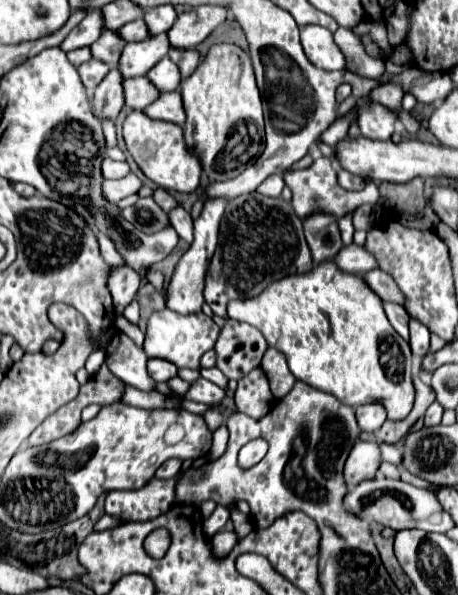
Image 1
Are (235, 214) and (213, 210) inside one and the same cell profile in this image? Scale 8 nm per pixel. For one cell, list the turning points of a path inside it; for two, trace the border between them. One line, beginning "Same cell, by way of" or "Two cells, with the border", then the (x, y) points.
Two cells, with the border (204, 290), (205, 274), (206, 271), (208, 271), (209, 262), (212, 260), (215, 248), (218, 244), (220, 223), (222, 217), (224, 216), (228, 200)

